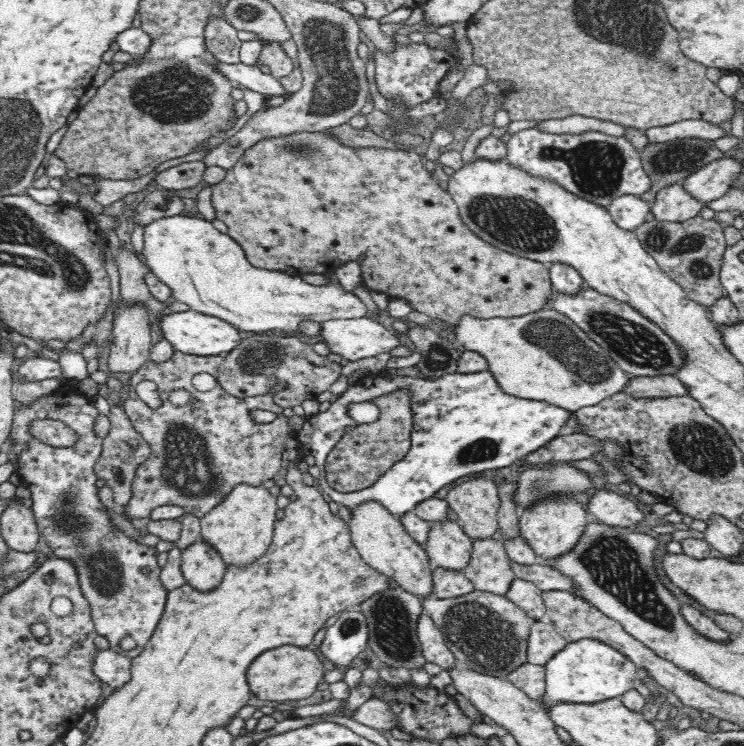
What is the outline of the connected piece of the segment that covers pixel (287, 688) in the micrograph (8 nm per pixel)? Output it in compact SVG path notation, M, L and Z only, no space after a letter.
M288 644L260 654L256 662L252 662L252 666L248 668L248 682L252 694L258 699L294 703L316 692L320 682L323 682L325 670L324 664L312 649Z

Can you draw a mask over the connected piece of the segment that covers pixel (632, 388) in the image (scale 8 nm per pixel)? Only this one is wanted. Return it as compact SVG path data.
M672 375L632 377L624 390L634 398L668 398L689 395L688 387Z

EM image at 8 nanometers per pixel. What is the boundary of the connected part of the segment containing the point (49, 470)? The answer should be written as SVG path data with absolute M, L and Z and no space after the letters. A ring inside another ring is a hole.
M39 353L28 356L27 360L16 367L16 373L18 381L62 381L60 388L38 396L28 404L15 402L9 442L13 445L26 445L27 448L18 455L11 456L12 465L22 486L30 491L30 509L52 555L74 565L80 591L90 605L95 631L109 640L112 651L131 659L140 654L156 630L167 601L169 589L162 584L160 578L157 549L125 535L100 501L95 465L103 450L103 440L94 433L100 413L94 407L91 397L86 397L78 390L78 381L65 378L58 360L43 357ZM43 419L61 421L78 432L80 440L76 446L71 449L56 449L29 437L29 423ZM146 566L150 567L149 574L140 571ZM124 636L132 636L136 640L134 649L122 650L118 647L118 642Z

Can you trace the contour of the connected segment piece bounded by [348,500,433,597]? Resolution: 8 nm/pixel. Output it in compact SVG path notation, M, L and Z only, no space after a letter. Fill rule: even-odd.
M366 500L350 510L348 524L351 542L366 564L398 582L405 591L419 597L432 595L433 566L424 548L408 534L399 517L388 512L379 502Z

